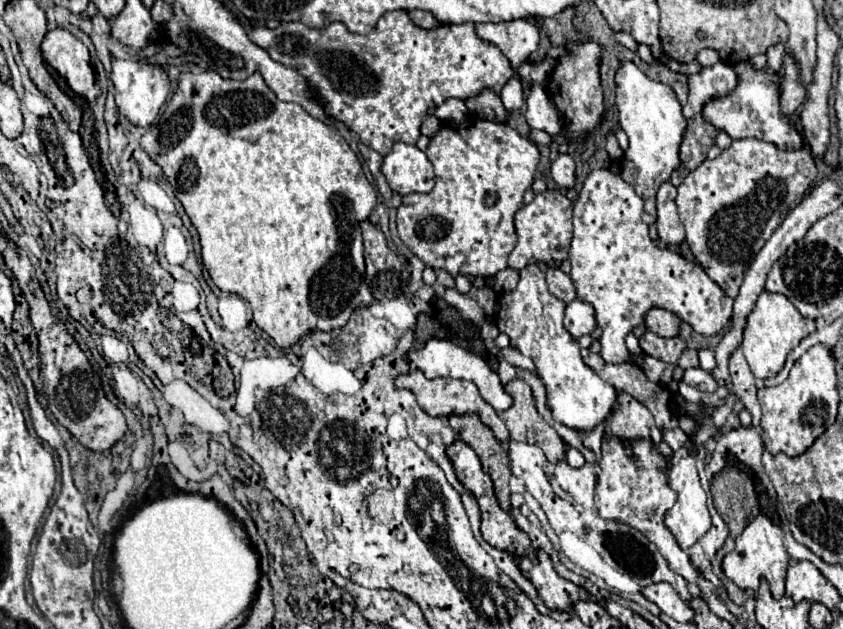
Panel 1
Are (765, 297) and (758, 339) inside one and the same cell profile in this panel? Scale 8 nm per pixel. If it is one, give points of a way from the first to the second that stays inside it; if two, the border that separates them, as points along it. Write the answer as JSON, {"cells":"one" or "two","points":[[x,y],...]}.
{"cells":"one","points":[[762,332]]}

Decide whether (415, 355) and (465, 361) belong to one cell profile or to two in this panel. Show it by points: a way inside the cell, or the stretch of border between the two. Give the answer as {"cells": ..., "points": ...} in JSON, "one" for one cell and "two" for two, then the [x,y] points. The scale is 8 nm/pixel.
{"cells":"one","points":[[423,362]]}

